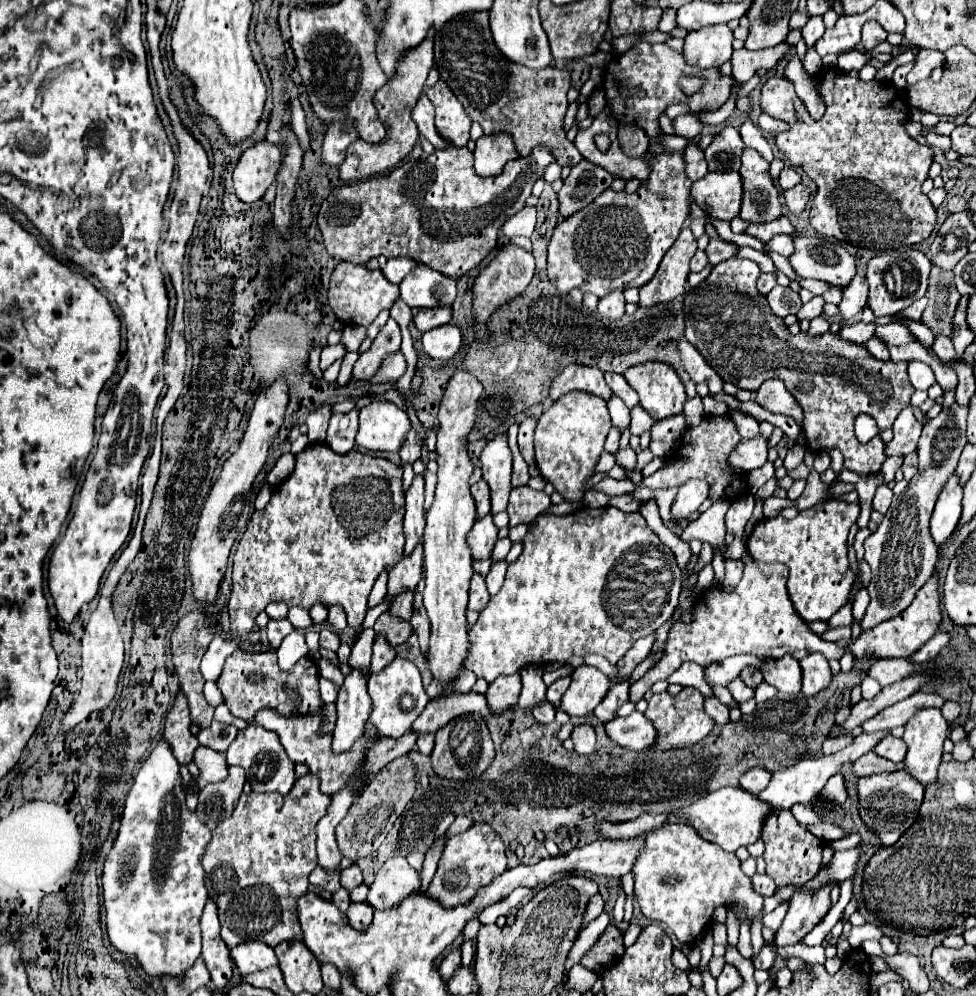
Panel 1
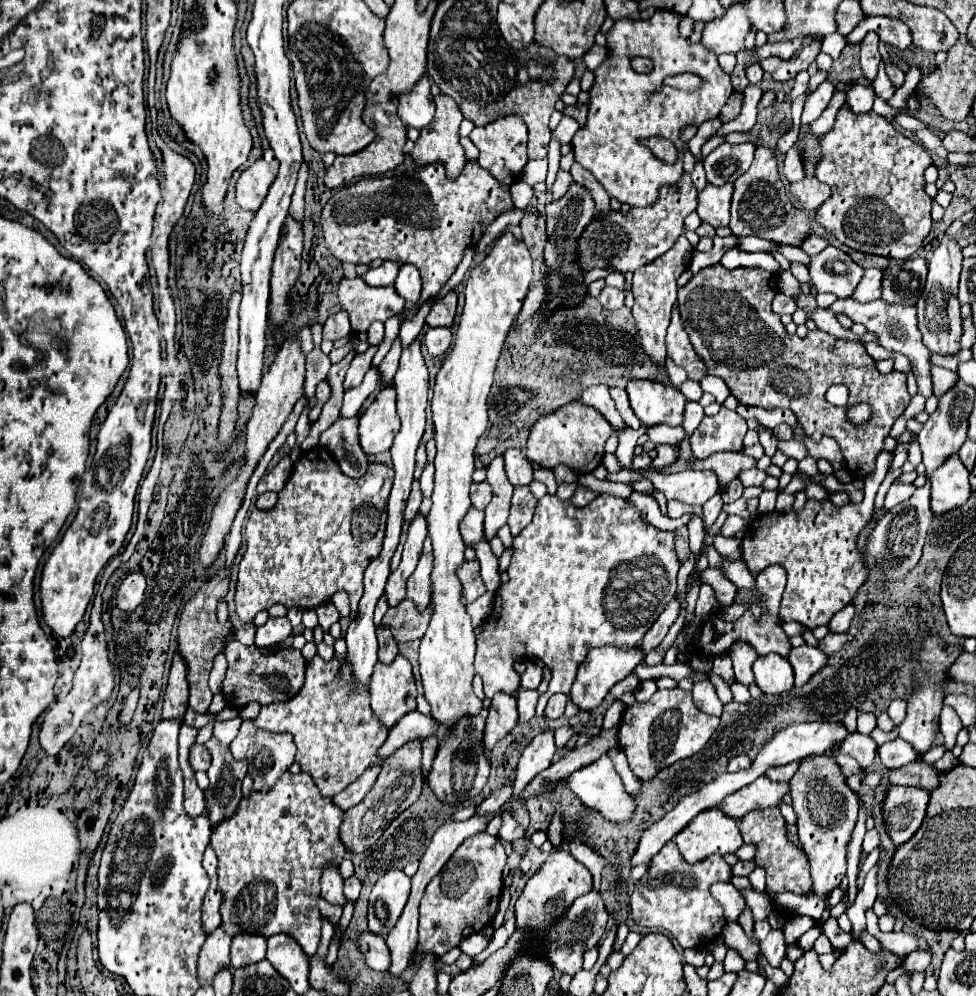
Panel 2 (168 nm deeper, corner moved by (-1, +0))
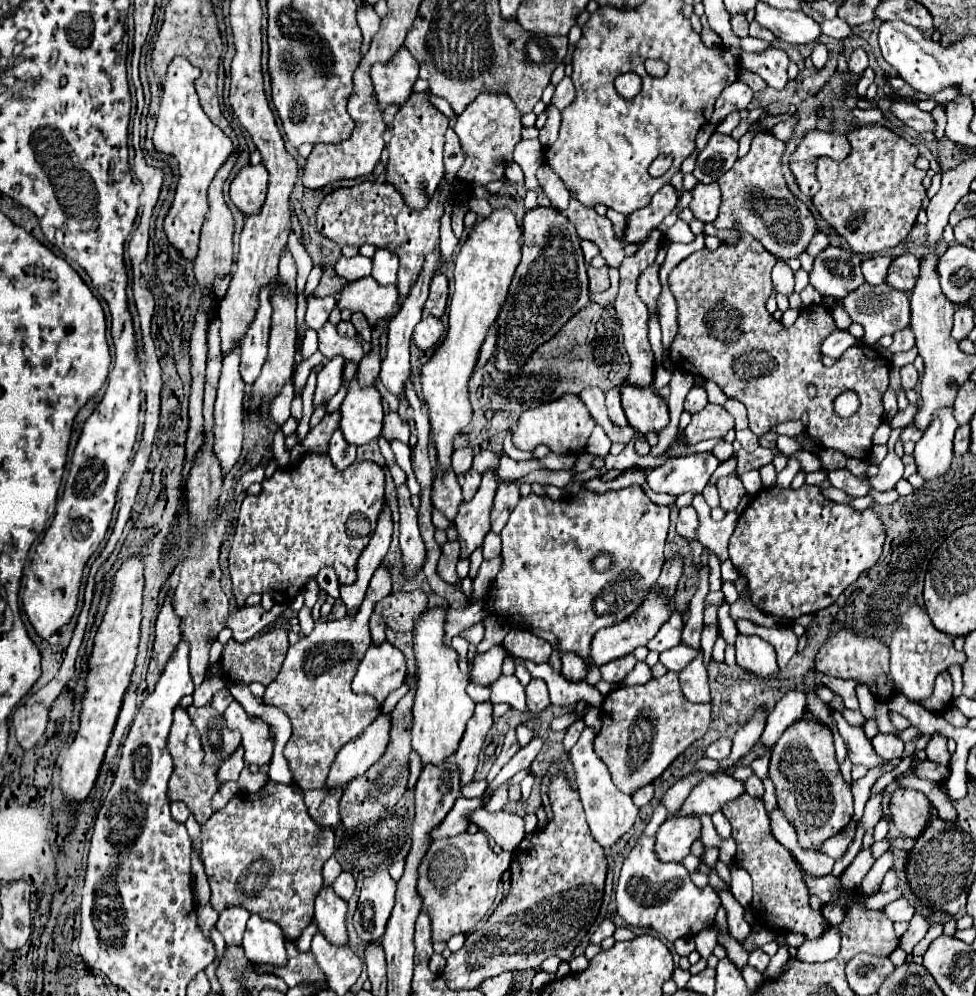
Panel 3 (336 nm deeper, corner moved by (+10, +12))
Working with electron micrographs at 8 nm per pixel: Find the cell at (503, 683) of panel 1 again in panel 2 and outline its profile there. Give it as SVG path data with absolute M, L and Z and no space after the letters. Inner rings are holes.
M497 694L491 702L487 726L483 732L485 752L491 752L495 742L507 736L515 724L517 724L517 700L509 694Z

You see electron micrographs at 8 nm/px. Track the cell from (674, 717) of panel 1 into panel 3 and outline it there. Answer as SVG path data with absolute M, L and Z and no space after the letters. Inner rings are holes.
M666 672L646 684L616 688L600 706L602 730L596 736L594 750L610 768L614 784L632 794L636 788L658 778L672 760L692 742L702 738L710 726L710 704L688 702L680 690L678 674Z

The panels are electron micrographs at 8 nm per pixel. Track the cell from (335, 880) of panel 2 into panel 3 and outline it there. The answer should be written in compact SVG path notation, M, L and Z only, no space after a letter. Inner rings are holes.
M324 886L316 896L316 914L314 920L322 932L326 932L326 938L338 946L346 944L346 902L336 896L336 892L330 886Z

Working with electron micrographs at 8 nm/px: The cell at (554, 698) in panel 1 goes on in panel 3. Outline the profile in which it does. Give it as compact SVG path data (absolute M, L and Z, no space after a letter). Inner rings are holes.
M532 680L532 682L526 686L526 704L528 704L528 710L530 710L532 714L542 712L542 710L550 704L548 686L546 686L544 680Z

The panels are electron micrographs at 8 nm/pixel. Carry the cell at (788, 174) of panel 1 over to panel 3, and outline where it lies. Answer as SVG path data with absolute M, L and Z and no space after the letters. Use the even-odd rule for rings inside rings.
M810 130L802 138L802 142L798 144L798 148L790 156L790 160L798 162L798 160L812 160L812 158L818 158L818 156L830 156L834 160L842 160L848 154L850 154L850 144L848 144L846 136Z

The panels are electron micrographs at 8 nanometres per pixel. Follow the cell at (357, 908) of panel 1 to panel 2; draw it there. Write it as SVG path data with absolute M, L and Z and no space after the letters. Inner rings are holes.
M365 932L359 936L357 942L359 950L363 952L367 966L373 970L389 970L389 948L381 936Z

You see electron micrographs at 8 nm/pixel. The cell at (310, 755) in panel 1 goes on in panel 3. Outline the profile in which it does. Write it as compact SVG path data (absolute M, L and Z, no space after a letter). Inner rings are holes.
M380 566L368 586L366 598L358 608L358 616L344 616L336 622L316 622L310 636L302 636L290 646L278 678L266 688L264 704L286 712L292 722L292 736L284 748L294 782L302 790L316 790L326 786L326 778L340 748L356 738L380 714L380 704L368 694L356 694L350 682L356 668L372 644L368 632L368 618L378 600L392 592L390 568Z

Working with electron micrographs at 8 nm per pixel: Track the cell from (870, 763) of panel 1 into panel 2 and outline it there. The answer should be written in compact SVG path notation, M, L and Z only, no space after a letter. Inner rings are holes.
M915 760L899 770L889 772L889 782L901 786L917 786L931 792L931 788L937 788L939 784L939 772L931 764Z

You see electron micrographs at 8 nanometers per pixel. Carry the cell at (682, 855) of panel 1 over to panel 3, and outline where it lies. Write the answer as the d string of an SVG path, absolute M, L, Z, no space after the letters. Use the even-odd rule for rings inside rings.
M642 836L626 856L616 886L618 914L632 926L650 926L658 930L670 942L684 936L696 936L700 930L714 924L720 898L712 888L698 888L682 862L662 862L656 856L654 844L654 836Z

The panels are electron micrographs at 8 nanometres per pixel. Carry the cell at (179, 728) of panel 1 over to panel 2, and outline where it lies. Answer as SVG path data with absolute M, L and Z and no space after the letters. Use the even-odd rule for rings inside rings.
M175 652L171 674L167 680L167 690L163 696L163 718L183 720L183 714L187 710L187 698L189 698L189 682L187 682L185 660L181 660L181 654Z

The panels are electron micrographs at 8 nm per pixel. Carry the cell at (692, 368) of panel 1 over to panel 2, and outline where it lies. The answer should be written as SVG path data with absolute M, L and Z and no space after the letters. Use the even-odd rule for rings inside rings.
M673 306L671 312L671 324L667 330L667 356L681 368L687 370L687 376L691 380L701 380L707 376L705 364L699 360L699 356L695 354L687 332L683 330L683 322L679 316L679 308Z

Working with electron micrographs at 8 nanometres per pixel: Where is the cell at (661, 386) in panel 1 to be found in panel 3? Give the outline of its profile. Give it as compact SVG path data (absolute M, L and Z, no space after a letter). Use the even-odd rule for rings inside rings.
M622 384L620 394L628 424L634 426L634 430L646 434L660 432L662 428L668 426L670 422L668 402L656 394L654 386L638 388L632 384Z

